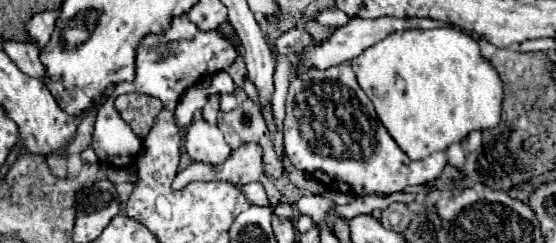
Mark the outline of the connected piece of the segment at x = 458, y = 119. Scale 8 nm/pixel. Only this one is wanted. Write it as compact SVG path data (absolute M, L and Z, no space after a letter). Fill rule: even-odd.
M412 28L392 32L378 44L366 48L350 62L360 88L370 96L384 128L394 136L394 142L408 154L410 160L422 160L430 152L446 150L454 142L462 142L472 130L496 128L502 114L502 80L496 68L480 54L480 44L470 34L452 28Z

